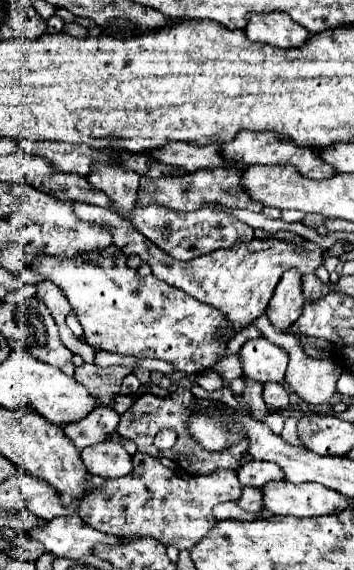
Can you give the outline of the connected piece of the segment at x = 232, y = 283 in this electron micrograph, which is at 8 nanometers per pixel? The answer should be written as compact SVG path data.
M73 202L73 212L83 222L91 222L97 226L103 226L111 236L113 244L123 250L127 256L141 256L151 268L153 274L159 280L165 280L171 286L177 286L185 292L189 292L193 298L211 304L221 314L225 314L225 326L219 330L221 336L233 338L241 328L249 326L257 316L261 316L273 296L273 290L281 278L281 274L289 268L297 268L301 274L315 272L317 266L321 266L321 248L317 248L311 242L305 242L303 246L279 242L279 240L251 240L247 244L233 246L231 250L215 250L211 254L203 254L203 258L193 258L191 262L179 262L171 258L167 252L159 250L153 242L147 242L143 234L139 234L131 222L117 216L113 210L103 210L99 206Z

